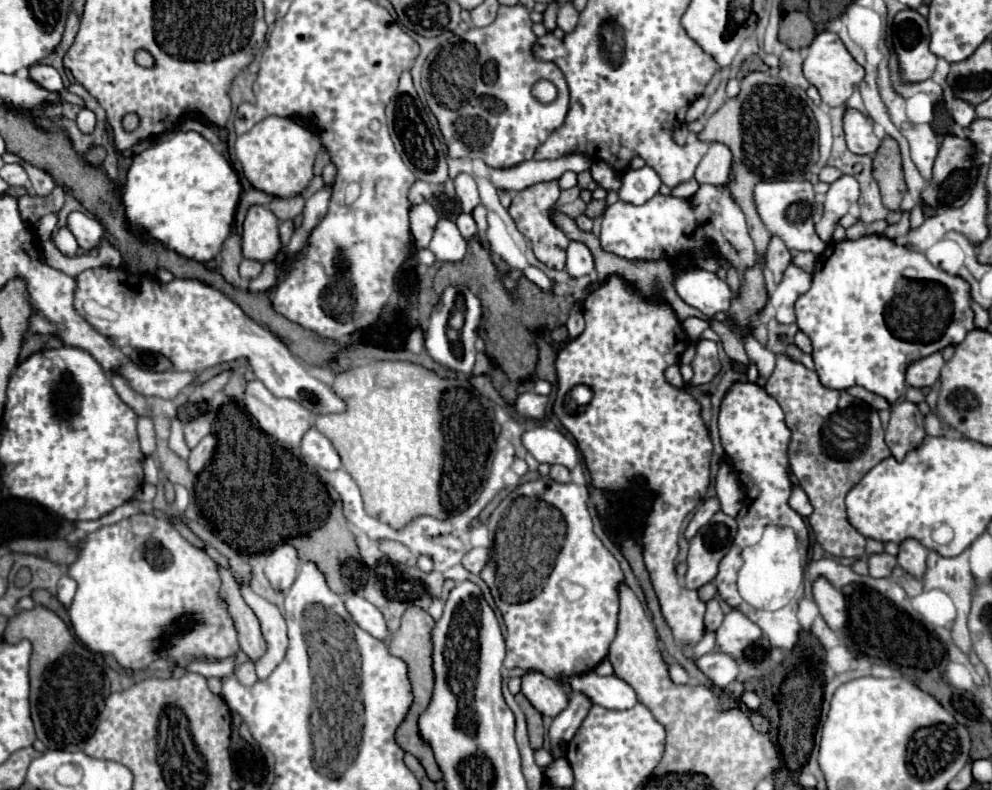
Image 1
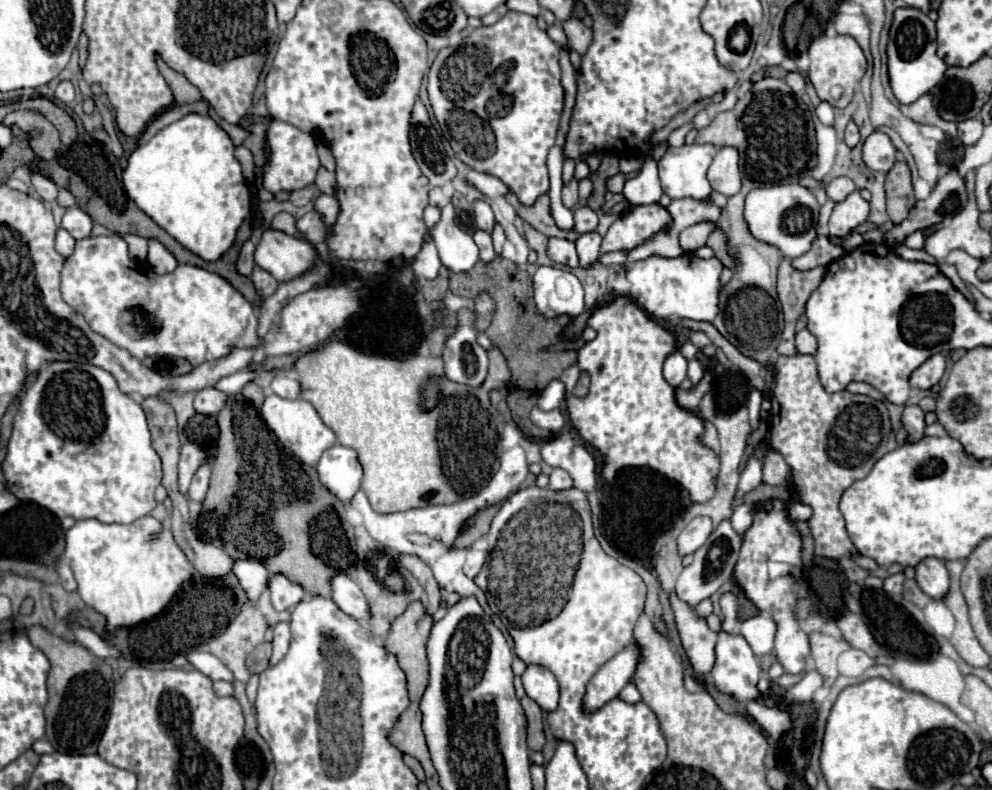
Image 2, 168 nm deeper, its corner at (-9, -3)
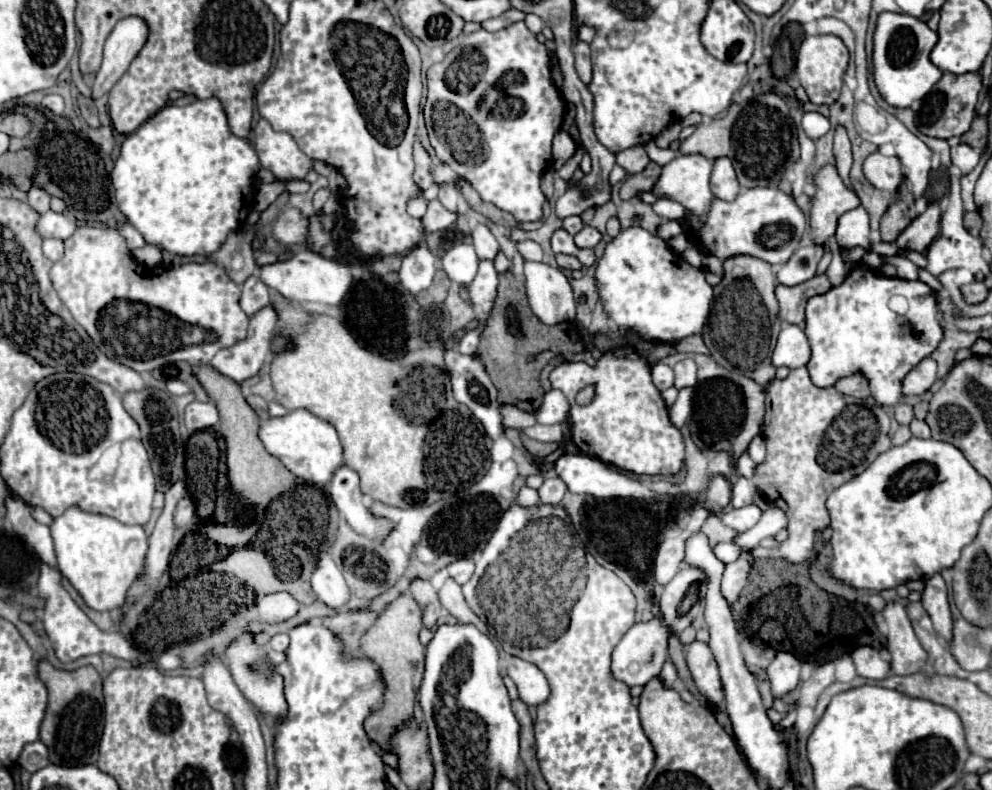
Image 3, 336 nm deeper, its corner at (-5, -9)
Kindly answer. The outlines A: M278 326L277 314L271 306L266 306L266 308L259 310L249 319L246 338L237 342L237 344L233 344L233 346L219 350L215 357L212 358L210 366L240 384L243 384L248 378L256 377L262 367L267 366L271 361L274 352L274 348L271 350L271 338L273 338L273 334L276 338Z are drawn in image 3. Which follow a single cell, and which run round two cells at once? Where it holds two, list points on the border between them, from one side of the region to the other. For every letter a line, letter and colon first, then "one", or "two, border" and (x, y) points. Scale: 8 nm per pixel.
A: one

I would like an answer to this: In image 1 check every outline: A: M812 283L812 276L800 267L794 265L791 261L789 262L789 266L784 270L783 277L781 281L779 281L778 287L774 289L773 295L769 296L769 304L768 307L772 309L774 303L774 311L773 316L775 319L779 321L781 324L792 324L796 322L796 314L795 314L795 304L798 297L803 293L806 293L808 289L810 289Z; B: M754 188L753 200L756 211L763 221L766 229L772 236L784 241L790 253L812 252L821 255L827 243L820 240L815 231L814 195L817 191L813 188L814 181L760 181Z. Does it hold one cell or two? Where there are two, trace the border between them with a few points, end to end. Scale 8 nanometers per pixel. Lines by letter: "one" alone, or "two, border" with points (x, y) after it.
A: one
B: one

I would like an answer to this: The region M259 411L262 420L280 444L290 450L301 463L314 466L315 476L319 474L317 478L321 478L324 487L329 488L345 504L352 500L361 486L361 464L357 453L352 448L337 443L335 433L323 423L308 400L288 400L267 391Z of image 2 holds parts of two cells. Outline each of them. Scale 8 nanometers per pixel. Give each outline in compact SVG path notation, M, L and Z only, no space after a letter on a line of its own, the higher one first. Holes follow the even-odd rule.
M267 391L266 398L259 411L262 420L266 422L271 433L278 438L280 444L290 450L301 463L313 465L315 471L317 470L316 462L319 461L324 450L337 443L335 433L323 423L319 414L317 414L317 410L308 400L288 400Z
M339 443L326 448L316 462L315 476L329 488L341 502L349 502L361 486L361 464L357 453Z

